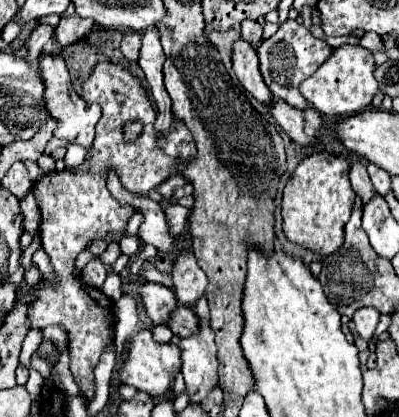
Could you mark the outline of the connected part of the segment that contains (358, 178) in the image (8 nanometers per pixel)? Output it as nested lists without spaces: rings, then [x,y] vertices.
[[[353,161],[351,163],[351,171],[349,171],[349,177],[351,177],[351,187],[357,195],[361,195],[363,203],[367,203],[371,197],[373,197],[373,185],[371,185],[371,179],[369,179],[369,173],[365,169],[363,163],[359,161]]]

